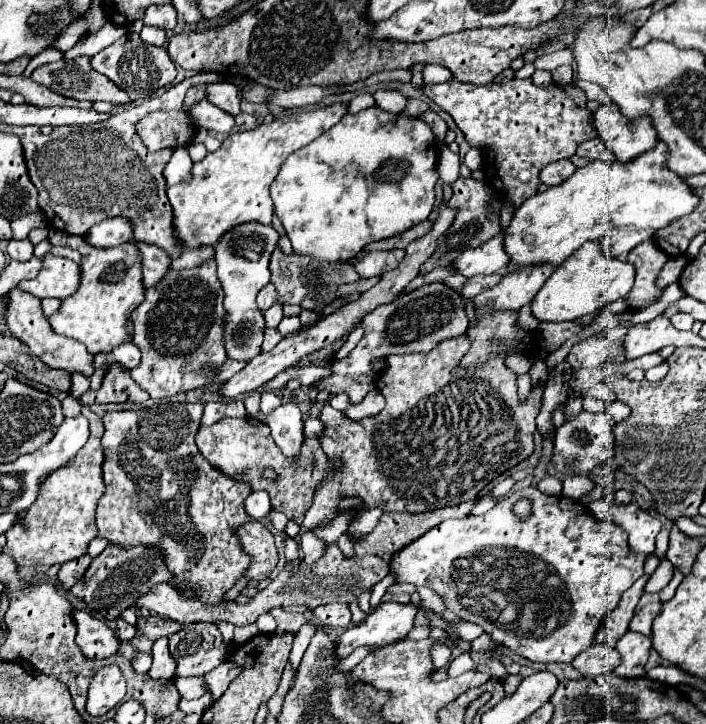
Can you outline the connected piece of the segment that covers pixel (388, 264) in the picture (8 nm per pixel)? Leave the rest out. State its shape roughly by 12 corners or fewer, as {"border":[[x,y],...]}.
{"border":[[402,249],[374,251],[354,265],[360,277],[396,269]]}

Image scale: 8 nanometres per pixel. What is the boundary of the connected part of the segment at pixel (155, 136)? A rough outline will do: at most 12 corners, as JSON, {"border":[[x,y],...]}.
{"border":[[190,87],[180,111],[156,111],[136,123],[148,151],[192,143],[192,103],[206,93]]}

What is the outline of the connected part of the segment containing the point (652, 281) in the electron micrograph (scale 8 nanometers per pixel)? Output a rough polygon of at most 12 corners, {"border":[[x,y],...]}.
{"border":[[652,239],[626,255],[636,269],[624,297],[628,309],[642,309],[662,297],[656,277],[668,255]]}

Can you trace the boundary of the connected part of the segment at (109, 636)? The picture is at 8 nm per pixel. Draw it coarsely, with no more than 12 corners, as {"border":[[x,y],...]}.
{"border":[[72,609],[76,643],[88,659],[116,653],[118,637],[106,621]]}

